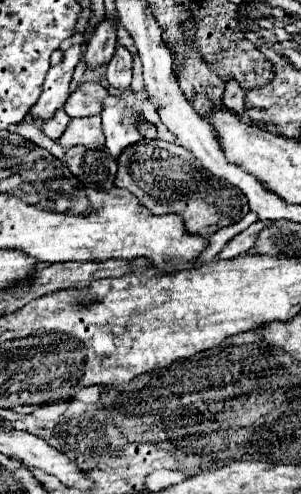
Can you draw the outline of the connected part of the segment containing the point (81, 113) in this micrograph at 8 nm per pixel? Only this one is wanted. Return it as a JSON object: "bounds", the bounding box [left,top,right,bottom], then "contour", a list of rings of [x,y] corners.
{"bounds":[64,82,108,118],"contour":[[[84,82],[78,90],[68,98],[64,110],[70,118],[86,118],[96,116],[102,112],[102,100],[106,98],[108,90],[96,82]]]}

